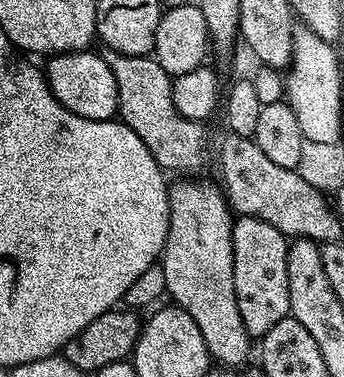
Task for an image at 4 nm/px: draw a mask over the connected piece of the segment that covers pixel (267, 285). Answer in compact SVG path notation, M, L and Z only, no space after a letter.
M237 216L232 226L232 246L234 247L234 291L238 295L238 311L242 311L242 323L248 336L253 339L264 337L283 317L289 316L290 279L286 275L286 255L289 238L278 227L270 227L262 219Z

